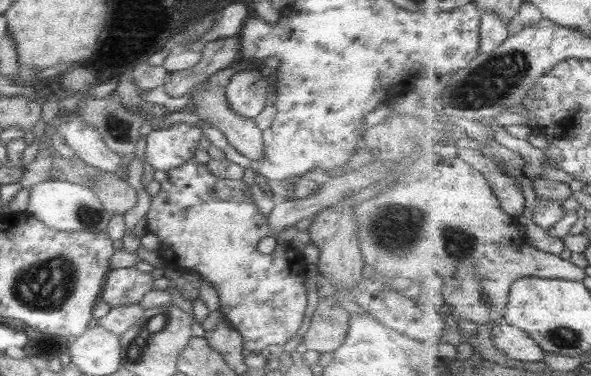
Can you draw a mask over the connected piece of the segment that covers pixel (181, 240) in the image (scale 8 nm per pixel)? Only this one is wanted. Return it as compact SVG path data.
M194 158L166 173L167 178L159 182L159 191L150 198L150 206L143 216L148 233L153 233L159 240L160 256L169 251L169 257L179 267L195 272L215 289L219 313L225 318L225 323L241 336L244 349L252 353L265 353L268 345L283 346L296 335L306 308L303 257L299 257L299 252L288 243L279 243L277 251L269 255L257 251L259 240L271 235L269 221L259 214L248 187L240 179L219 179L218 175L207 172L206 164L199 164Z

